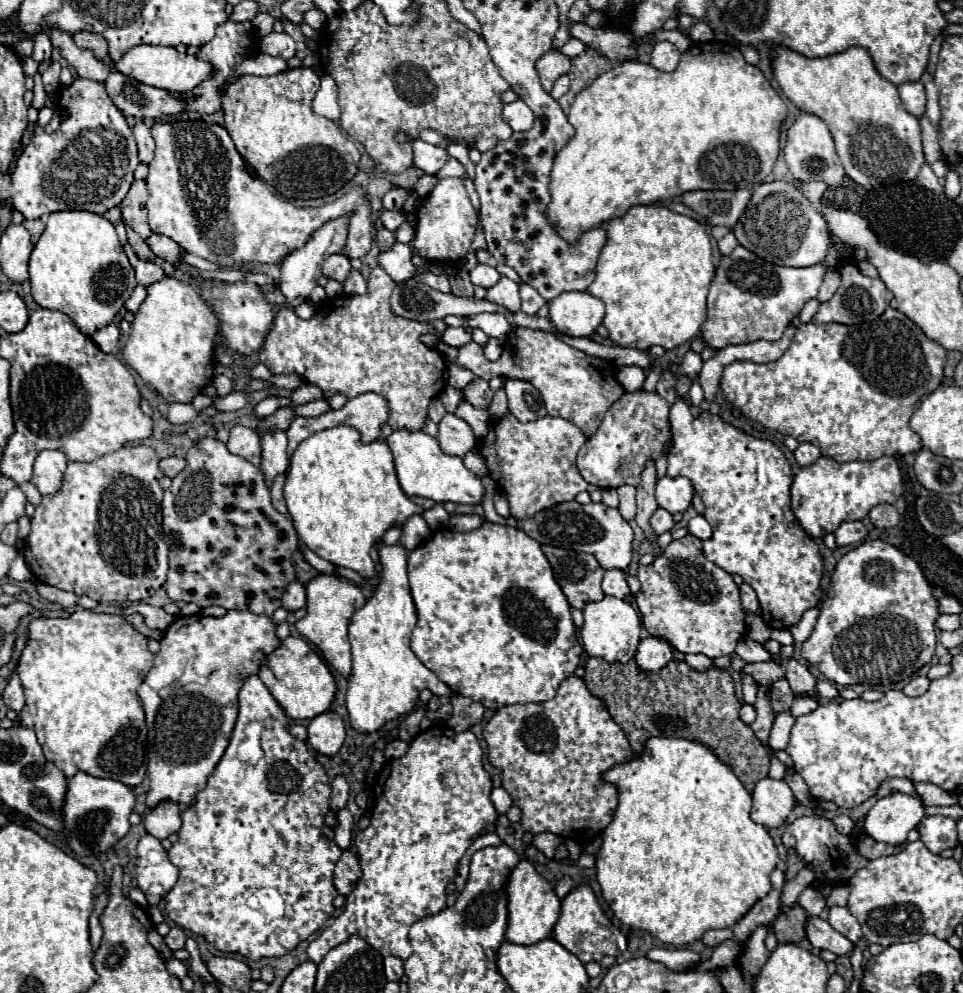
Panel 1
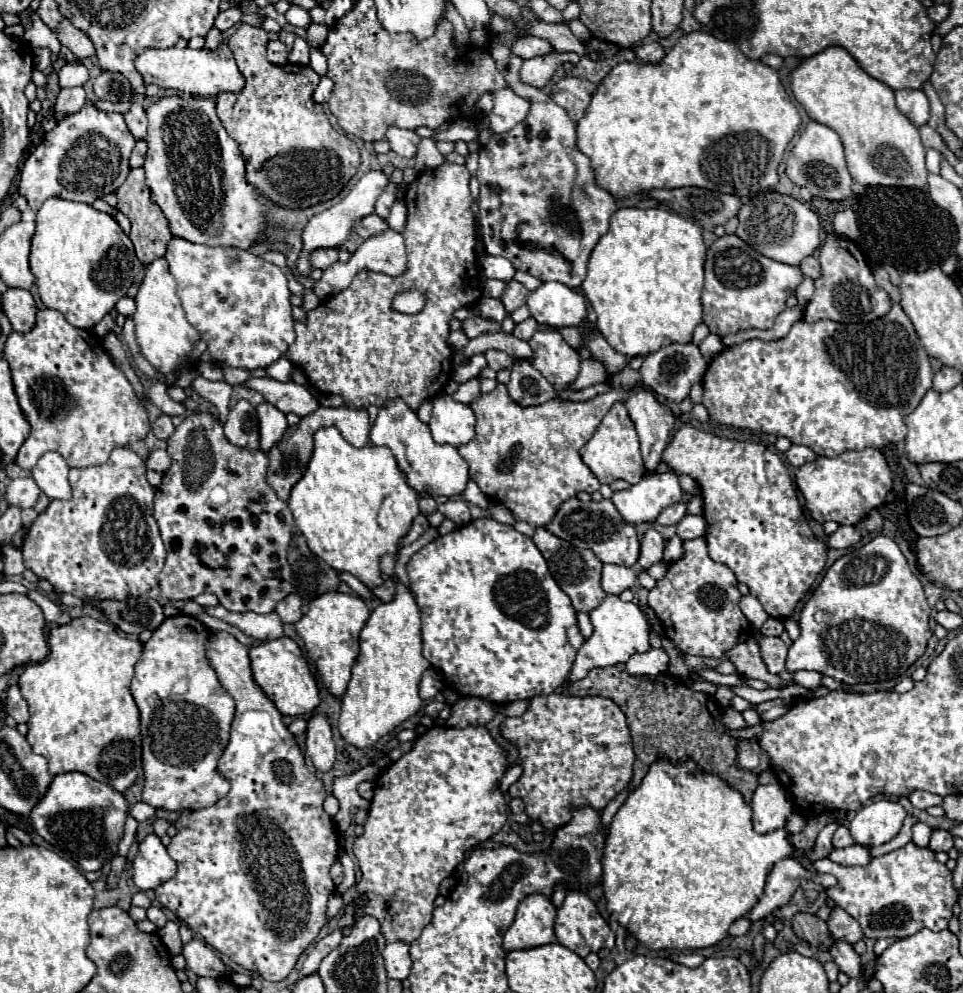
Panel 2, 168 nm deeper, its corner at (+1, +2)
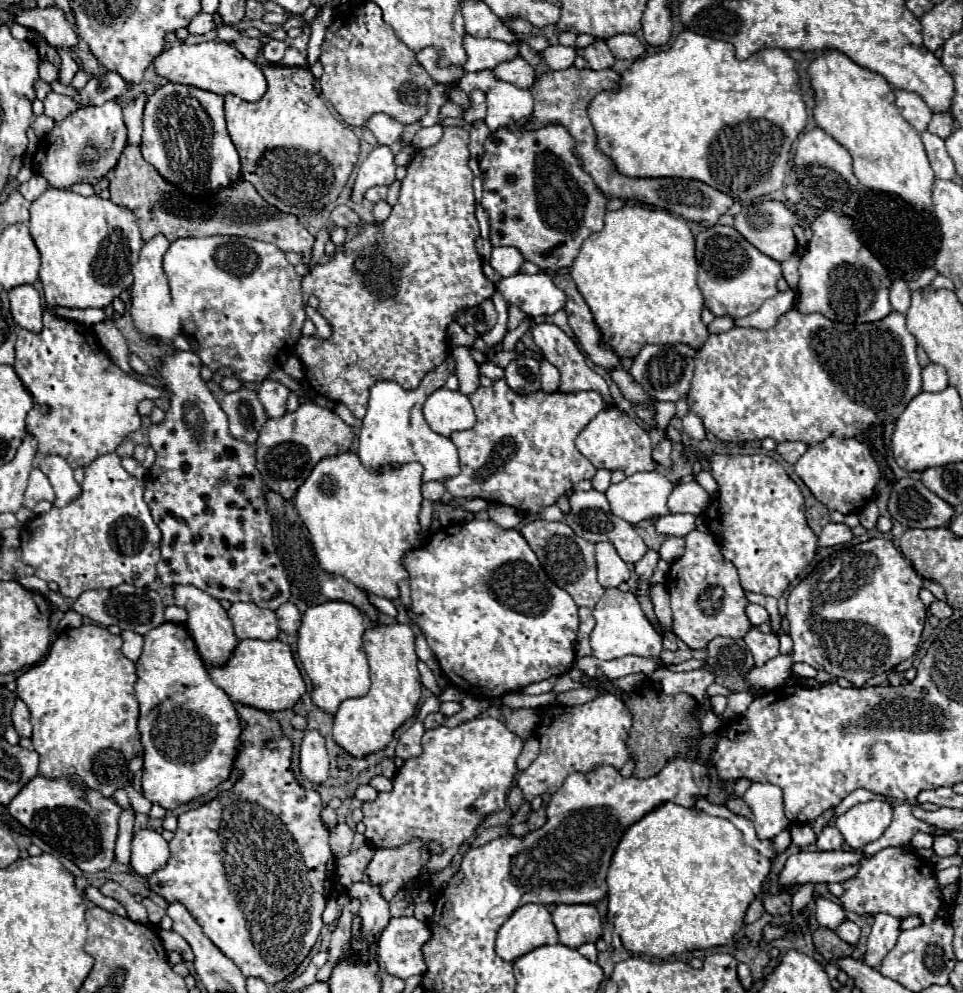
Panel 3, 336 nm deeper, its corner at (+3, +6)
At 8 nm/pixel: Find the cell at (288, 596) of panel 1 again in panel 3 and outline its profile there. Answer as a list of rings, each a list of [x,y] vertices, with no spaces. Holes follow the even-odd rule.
[[[284,603],[278,611],[276,611],[276,615],[278,615],[278,627],[280,627],[280,631],[284,631],[284,633],[288,633],[288,635],[296,635],[298,633],[298,629],[300,629],[300,611],[296,609],[296,605],[294,603]]]

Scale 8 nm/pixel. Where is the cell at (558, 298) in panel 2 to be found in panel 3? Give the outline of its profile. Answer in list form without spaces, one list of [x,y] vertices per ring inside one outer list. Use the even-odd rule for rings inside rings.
[[[516,273],[510,277],[502,277],[496,285],[496,291],[508,305],[518,307],[532,317],[554,315],[566,303],[566,293],[558,289],[546,273]]]

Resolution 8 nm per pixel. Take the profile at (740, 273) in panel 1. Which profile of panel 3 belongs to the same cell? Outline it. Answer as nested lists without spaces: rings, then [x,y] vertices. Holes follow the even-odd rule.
[[[714,225],[696,235],[698,259],[698,287],[704,295],[704,307],[716,317],[728,315],[732,319],[746,317],[760,309],[760,305],[778,293],[776,281],[782,277],[780,263],[760,253],[734,227]]]

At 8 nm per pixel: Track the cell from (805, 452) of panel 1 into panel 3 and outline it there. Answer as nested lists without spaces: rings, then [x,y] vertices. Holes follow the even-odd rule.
[[[798,441],[778,443],[778,447],[776,447],[778,455],[780,455],[784,461],[788,461],[788,463],[796,463],[806,449],[808,449],[808,445],[806,445],[806,443],[798,443]]]

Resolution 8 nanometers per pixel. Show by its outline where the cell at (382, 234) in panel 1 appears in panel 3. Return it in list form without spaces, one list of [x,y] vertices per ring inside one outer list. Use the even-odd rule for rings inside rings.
[[[338,205],[338,207],[334,207],[332,209],[332,213],[330,213],[330,221],[334,223],[334,225],[342,225],[342,227],[352,227],[352,225],[360,225],[362,221],[360,221],[360,217],[350,209],[350,207],[346,207],[346,205]]]

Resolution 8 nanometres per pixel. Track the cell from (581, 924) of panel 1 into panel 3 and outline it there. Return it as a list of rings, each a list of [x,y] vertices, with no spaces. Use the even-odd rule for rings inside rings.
[[[558,905],[552,913],[552,921],[556,925],[560,943],[574,949],[580,947],[582,943],[596,943],[602,935],[602,921],[594,905]]]

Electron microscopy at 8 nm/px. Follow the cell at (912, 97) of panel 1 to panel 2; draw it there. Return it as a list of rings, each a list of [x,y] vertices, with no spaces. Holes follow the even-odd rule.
[[[900,89],[900,91],[896,91],[896,105],[916,127],[928,123],[930,105],[928,105],[928,97],[924,95],[922,89]]]

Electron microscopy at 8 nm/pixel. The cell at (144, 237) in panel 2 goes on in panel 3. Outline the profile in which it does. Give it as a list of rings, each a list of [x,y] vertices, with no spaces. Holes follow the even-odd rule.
[[[126,145],[118,159],[116,169],[112,169],[106,177],[110,181],[110,193],[112,193],[110,199],[118,205],[128,207],[136,215],[144,241],[152,239],[158,233],[166,235],[168,241],[176,241],[180,237],[238,235],[238,237],[252,237],[274,243],[282,251],[294,251],[294,253],[312,251],[314,237],[308,233],[306,225],[296,215],[280,213],[274,205],[268,205],[254,189],[254,185],[248,181],[238,179],[236,183],[216,191],[216,203],[204,197],[186,199],[184,191],[164,181],[164,177],[160,177],[160,173],[156,173],[156,169],[144,161],[138,145]]]

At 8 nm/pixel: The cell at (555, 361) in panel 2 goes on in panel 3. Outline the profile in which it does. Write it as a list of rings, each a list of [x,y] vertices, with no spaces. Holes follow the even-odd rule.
[[[552,323],[534,325],[534,327],[532,327],[532,337],[534,337],[534,343],[540,347],[540,351],[544,353],[546,361],[550,361],[550,363],[560,371],[560,387],[558,387],[560,391],[564,391],[564,393],[574,393],[574,391],[588,391],[588,389],[592,389],[592,391],[598,391],[608,405],[612,405],[612,395],[610,395],[610,389],[608,389],[606,381],[604,381],[600,375],[596,375],[596,373],[586,365],[580,349],[576,347],[576,343],[574,343],[562,329],[558,329],[558,327],[552,325]]]

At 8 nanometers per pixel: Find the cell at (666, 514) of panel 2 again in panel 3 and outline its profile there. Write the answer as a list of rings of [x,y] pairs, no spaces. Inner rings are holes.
[[[692,479],[674,487],[668,497],[670,513],[692,513],[702,515],[710,503],[710,495]]]

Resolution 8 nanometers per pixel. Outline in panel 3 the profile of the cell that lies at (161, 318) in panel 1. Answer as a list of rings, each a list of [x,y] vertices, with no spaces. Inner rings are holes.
[[[156,235],[144,243],[144,247],[140,249],[140,259],[132,269],[134,283],[132,283],[132,293],[130,293],[130,313],[132,313],[136,329],[144,337],[156,337],[162,343],[170,343],[174,335],[182,333],[182,323],[172,305],[168,279],[162,269],[162,257],[168,251],[168,247],[170,247],[170,241],[164,235]]]

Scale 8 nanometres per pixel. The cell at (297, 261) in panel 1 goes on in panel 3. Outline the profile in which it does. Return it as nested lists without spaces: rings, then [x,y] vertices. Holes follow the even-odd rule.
[[[378,145],[372,149],[372,153],[364,159],[364,163],[358,169],[358,177],[354,183],[352,199],[362,201],[366,189],[374,185],[384,185],[392,183],[396,173],[396,163],[394,163],[394,153],[388,145]]]

